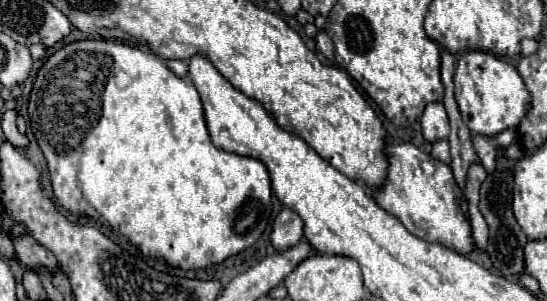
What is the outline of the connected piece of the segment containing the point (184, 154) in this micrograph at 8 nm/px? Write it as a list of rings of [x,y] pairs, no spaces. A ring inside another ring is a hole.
[[[84,39],[84,41],[64,45],[62,49],[54,51],[48,57],[48,61],[38,69],[38,75],[34,79],[34,87],[32,87],[32,93],[30,93],[30,101],[28,101],[28,117],[30,117],[32,133],[38,141],[38,147],[42,149],[44,159],[48,163],[50,183],[52,183],[54,197],[56,197],[58,205],[68,209],[68,201],[78,201],[78,197],[82,197],[104,219],[104,221],[95,222],[95,227],[131,256],[144,257],[150,260],[149,262],[145,261],[145,263],[159,272],[182,277],[180,271],[183,273],[189,271],[183,269],[197,270],[200,267],[208,267],[208,265],[218,265],[226,257],[238,255],[242,249],[248,249],[250,245],[254,245],[268,225],[270,211],[272,211],[270,209],[272,207],[272,189],[270,189],[270,177],[268,177],[264,163],[258,161],[258,159],[252,159],[252,157],[242,157],[242,155],[236,155],[236,153],[216,149],[212,145],[208,129],[206,129],[204,109],[202,109],[202,101],[200,101],[196,87],[190,81],[174,75],[166,67],[164,59],[160,59],[154,53],[146,53],[138,47],[130,47],[130,45],[106,41],[106,39]],[[140,205],[142,205],[144,217],[140,219],[140,213],[134,213],[134,217],[128,219],[128,211],[140,211]]]

